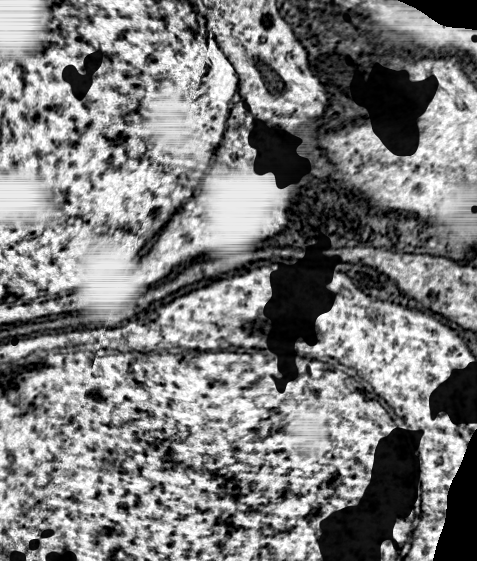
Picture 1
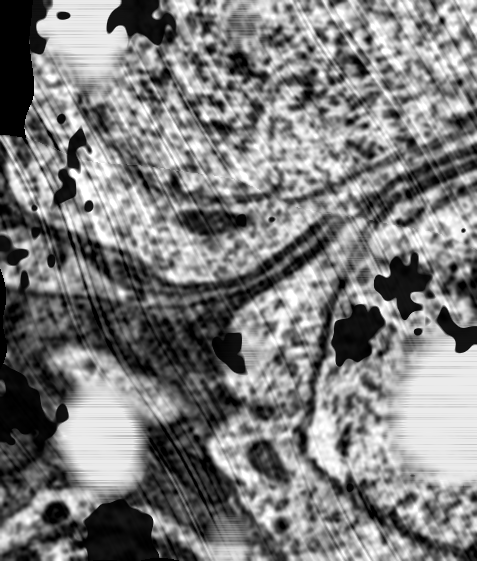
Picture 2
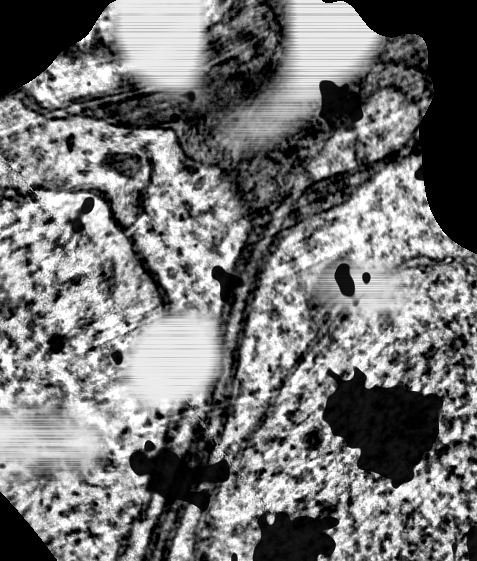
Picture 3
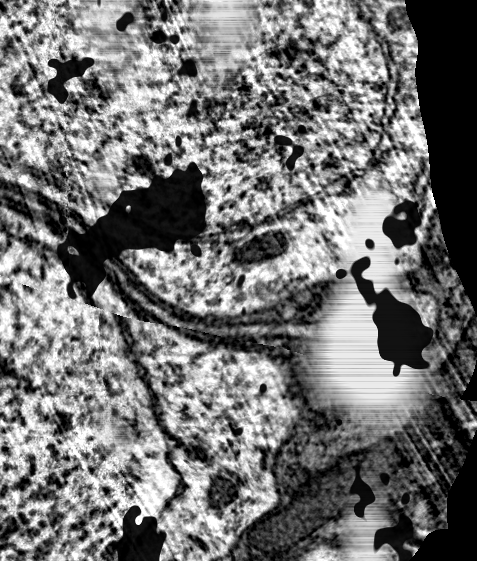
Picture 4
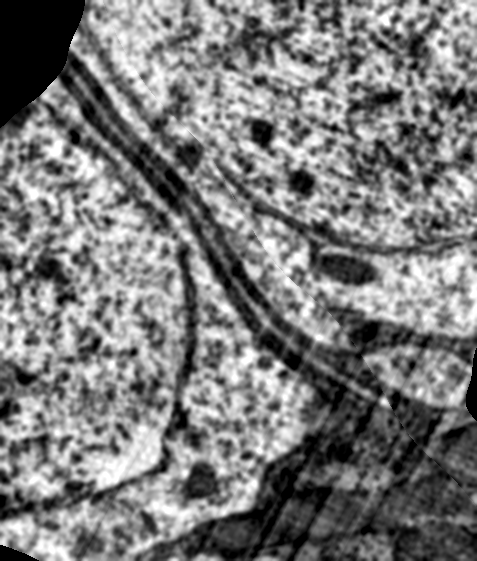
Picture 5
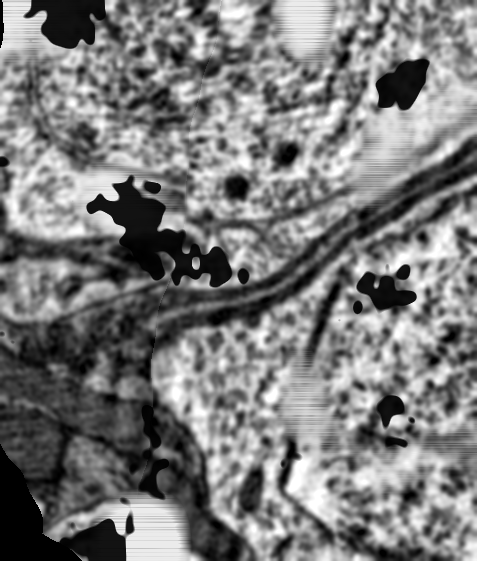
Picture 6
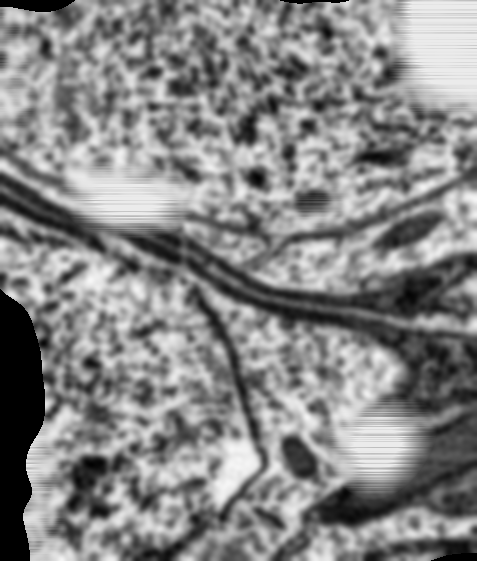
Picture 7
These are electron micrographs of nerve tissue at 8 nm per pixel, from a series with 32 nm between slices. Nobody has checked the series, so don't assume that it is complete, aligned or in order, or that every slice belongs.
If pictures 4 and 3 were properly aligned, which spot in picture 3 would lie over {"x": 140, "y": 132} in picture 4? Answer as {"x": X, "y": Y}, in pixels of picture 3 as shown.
{"x": 333, "y": 461}

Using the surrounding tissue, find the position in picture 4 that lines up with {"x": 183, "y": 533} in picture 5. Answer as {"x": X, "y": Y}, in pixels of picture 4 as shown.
{"x": 229, "y": 543}

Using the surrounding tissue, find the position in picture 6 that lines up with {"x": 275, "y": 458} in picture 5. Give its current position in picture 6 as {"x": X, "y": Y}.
{"x": 201, "y": 442}

